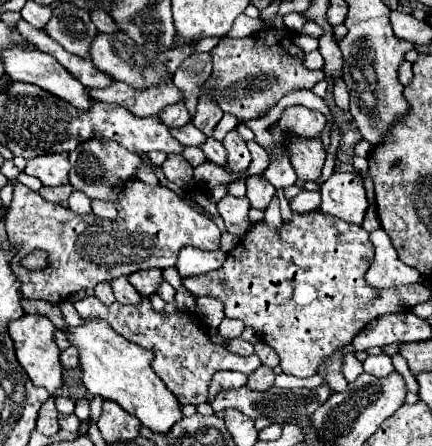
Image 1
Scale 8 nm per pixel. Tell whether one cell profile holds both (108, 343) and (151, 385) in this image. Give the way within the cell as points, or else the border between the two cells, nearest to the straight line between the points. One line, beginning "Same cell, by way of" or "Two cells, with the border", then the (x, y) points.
Same cell, by way of (127, 368)

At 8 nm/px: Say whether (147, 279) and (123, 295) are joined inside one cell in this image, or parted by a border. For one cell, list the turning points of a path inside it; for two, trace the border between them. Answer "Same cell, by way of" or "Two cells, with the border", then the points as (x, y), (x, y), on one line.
Two cells, with the border (128, 276), (130, 284), (132, 284), (132, 286), (134, 286), (134, 288), (136, 288), (136, 290), (143, 297)

